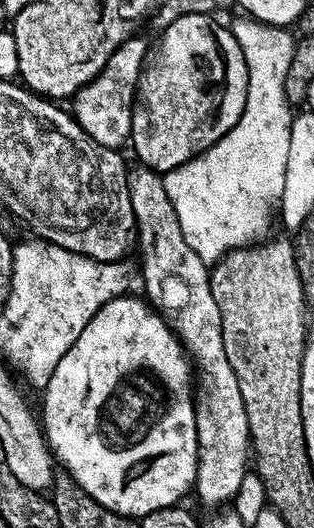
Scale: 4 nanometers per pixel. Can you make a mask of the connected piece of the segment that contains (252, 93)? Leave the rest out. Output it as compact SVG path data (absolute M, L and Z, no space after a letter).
M252 17L240 18L231 23L231 30L235 41L239 41L239 49L243 49L249 70L247 101L243 105L243 113L237 124L223 138L215 141L215 145L200 151L194 159L187 160L163 175L167 197L171 197L171 205L175 205L175 217L179 217L179 229L183 229L187 245L191 245L191 249L195 249L195 253L199 253L207 265L216 263L228 251L237 247L252 247L270 234L269 218L272 215L274 218L275 208L281 201L287 173L287 149L291 149L291 129L295 122L295 116L289 112L292 111L291 104L283 89L283 81L287 77L287 69L295 50L294 32L284 27L258 23Z

